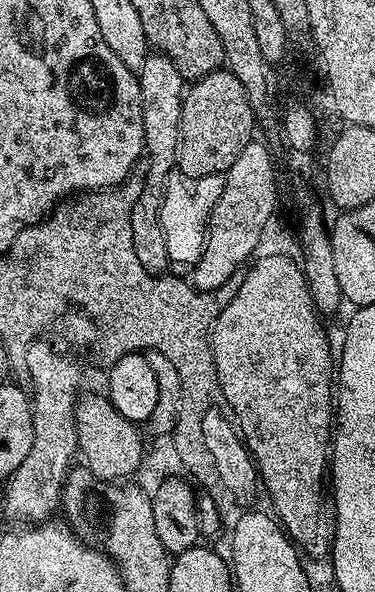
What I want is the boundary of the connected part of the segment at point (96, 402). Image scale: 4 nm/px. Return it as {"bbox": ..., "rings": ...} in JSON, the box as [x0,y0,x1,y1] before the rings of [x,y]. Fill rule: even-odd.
{"bbox":[76,397,146,482],"rings":[[[81,397],[76,404],[76,431],[78,432],[78,454],[85,458],[86,469],[102,482],[128,480],[137,473],[145,458],[146,442],[140,439],[141,427],[126,420],[122,412],[114,408],[107,397]]]}

